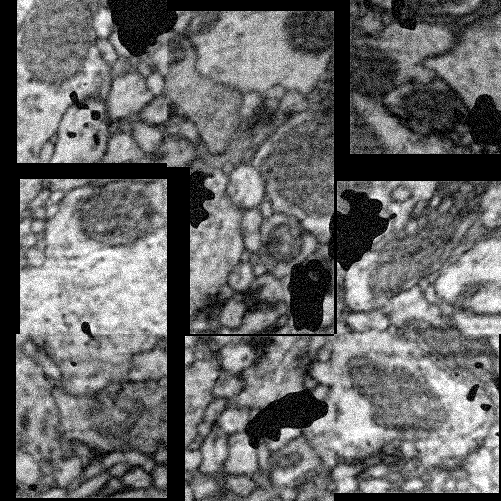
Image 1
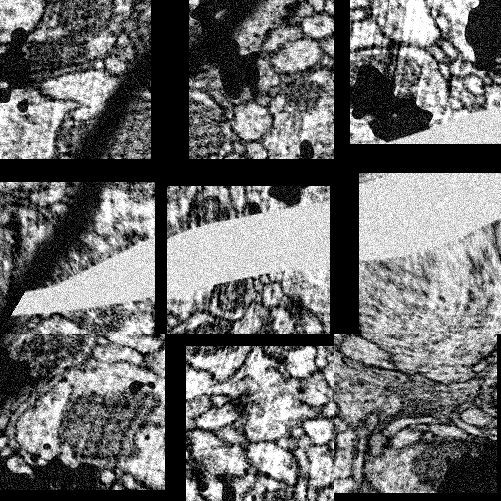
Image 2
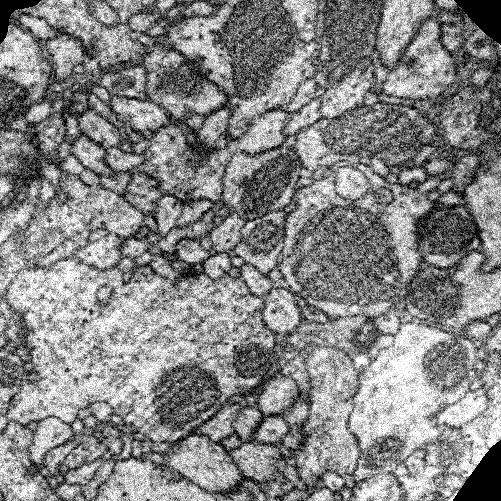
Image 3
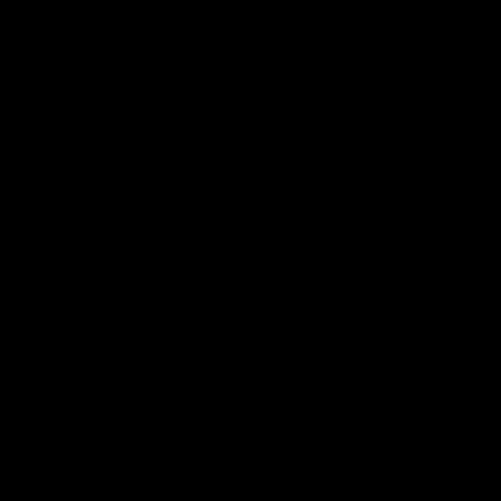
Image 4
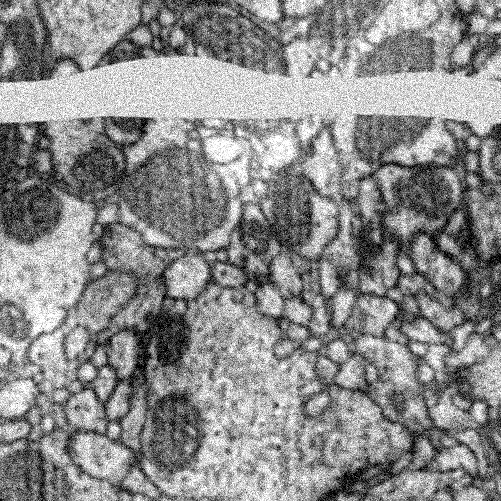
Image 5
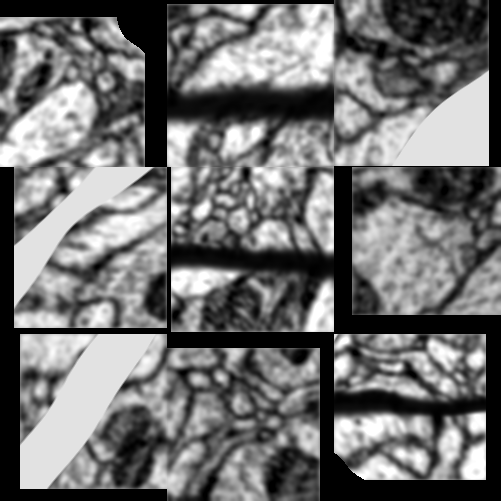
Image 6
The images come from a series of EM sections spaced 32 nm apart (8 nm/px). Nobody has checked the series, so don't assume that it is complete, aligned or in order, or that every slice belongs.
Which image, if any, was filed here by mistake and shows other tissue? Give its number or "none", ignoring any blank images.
6

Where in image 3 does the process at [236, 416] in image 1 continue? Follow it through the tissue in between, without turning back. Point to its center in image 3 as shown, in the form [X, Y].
[117, 160]

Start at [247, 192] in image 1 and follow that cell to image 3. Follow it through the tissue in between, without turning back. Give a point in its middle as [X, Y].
[279, 311]

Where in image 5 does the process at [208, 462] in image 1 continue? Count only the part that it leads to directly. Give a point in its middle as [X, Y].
[424, 333]

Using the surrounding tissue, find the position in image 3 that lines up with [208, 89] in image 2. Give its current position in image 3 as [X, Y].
[332, 320]

